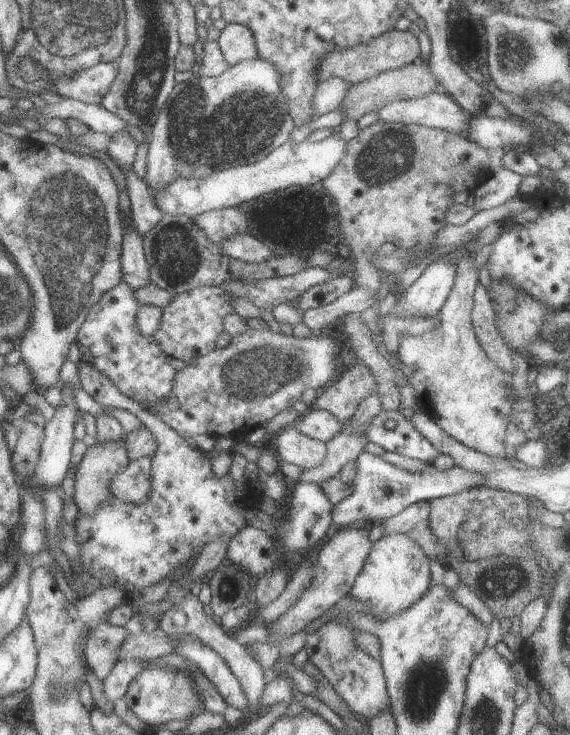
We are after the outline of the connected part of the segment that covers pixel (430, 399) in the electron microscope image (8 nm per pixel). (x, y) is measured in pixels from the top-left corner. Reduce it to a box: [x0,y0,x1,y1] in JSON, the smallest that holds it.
[398,236,513,460]

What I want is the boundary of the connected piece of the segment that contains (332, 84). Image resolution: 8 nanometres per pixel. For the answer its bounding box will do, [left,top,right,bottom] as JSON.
[311,77,355,118]

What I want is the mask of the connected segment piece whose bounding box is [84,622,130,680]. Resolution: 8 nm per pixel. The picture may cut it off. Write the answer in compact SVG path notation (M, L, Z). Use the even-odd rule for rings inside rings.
M103 622L96 625L85 642L87 666L99 680L103 680L116 662L117 648L130 635L123 626Z

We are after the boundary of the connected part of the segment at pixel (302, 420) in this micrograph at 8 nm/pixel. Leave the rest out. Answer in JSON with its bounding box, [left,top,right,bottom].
[293,411,342,443]

